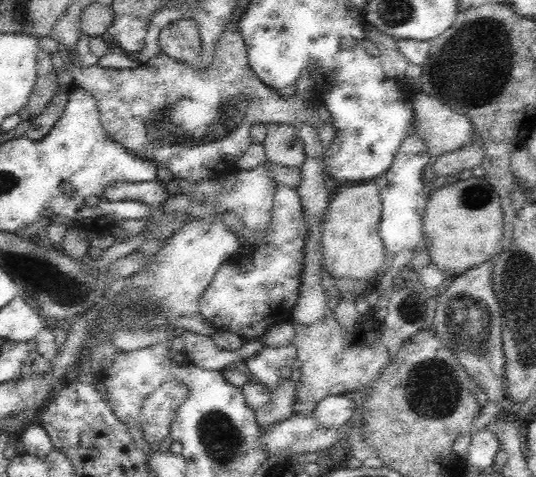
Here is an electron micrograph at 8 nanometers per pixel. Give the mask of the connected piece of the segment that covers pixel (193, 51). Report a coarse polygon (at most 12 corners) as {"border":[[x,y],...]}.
{"border":[[193,20],[160,32],[161,51],[197,70],[207,67]]}

